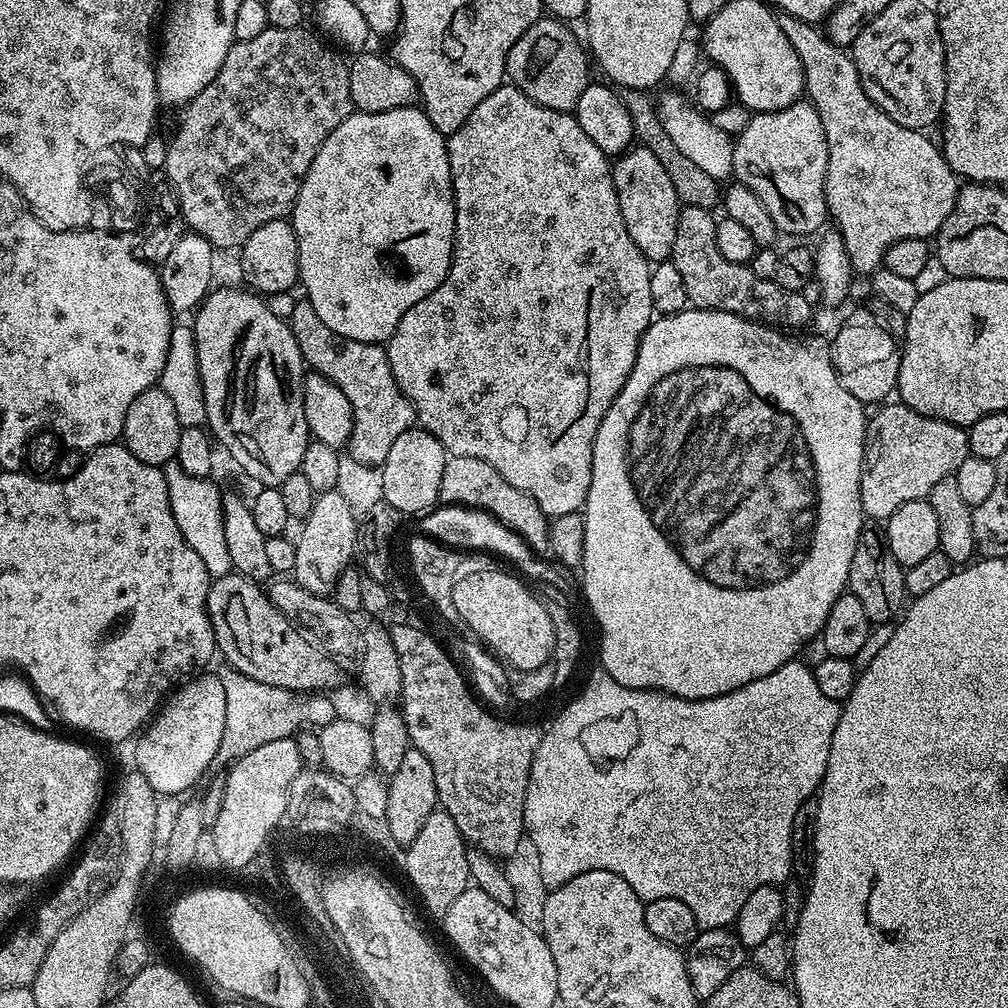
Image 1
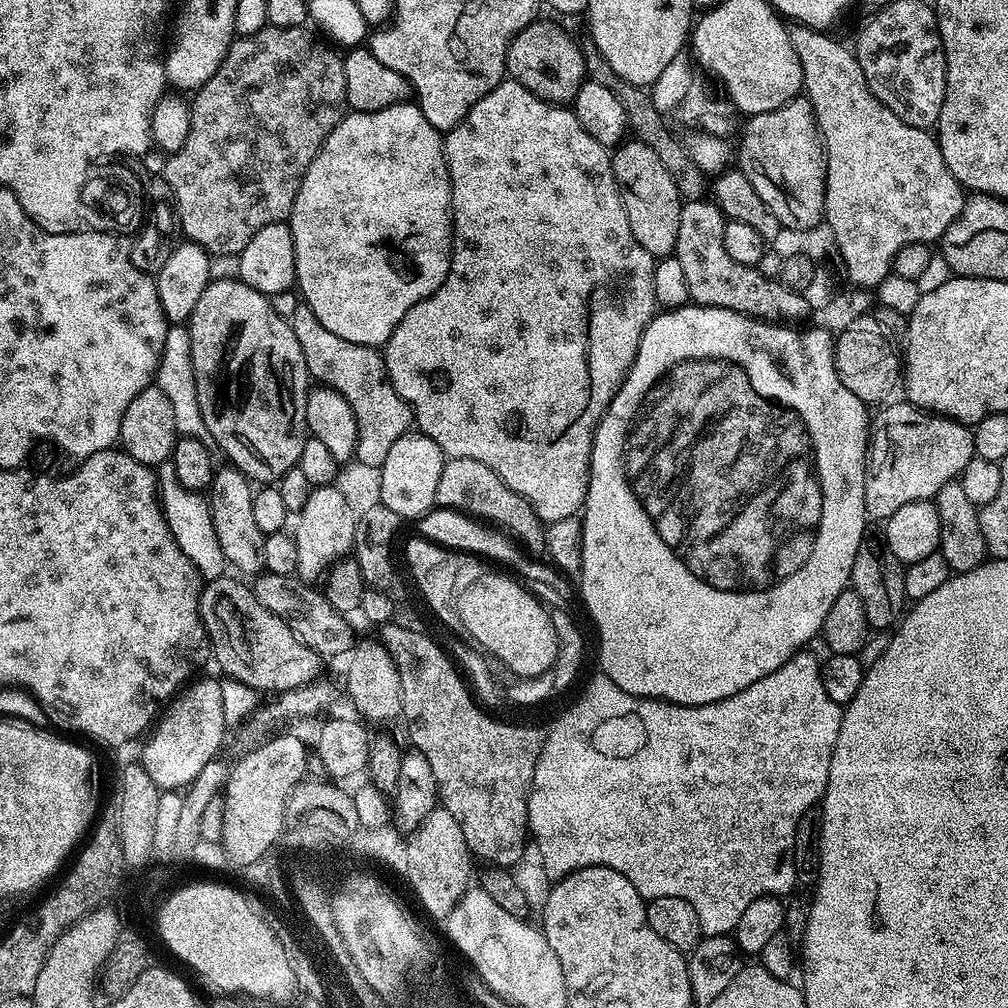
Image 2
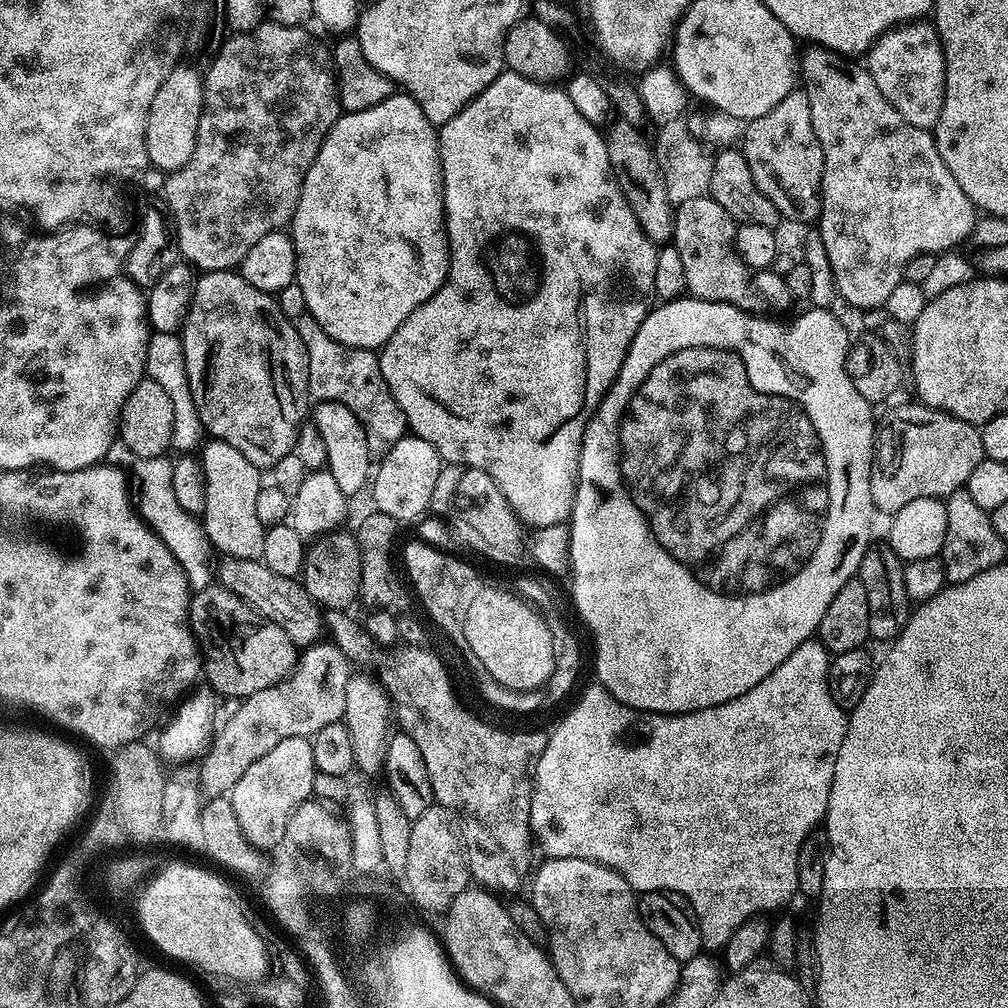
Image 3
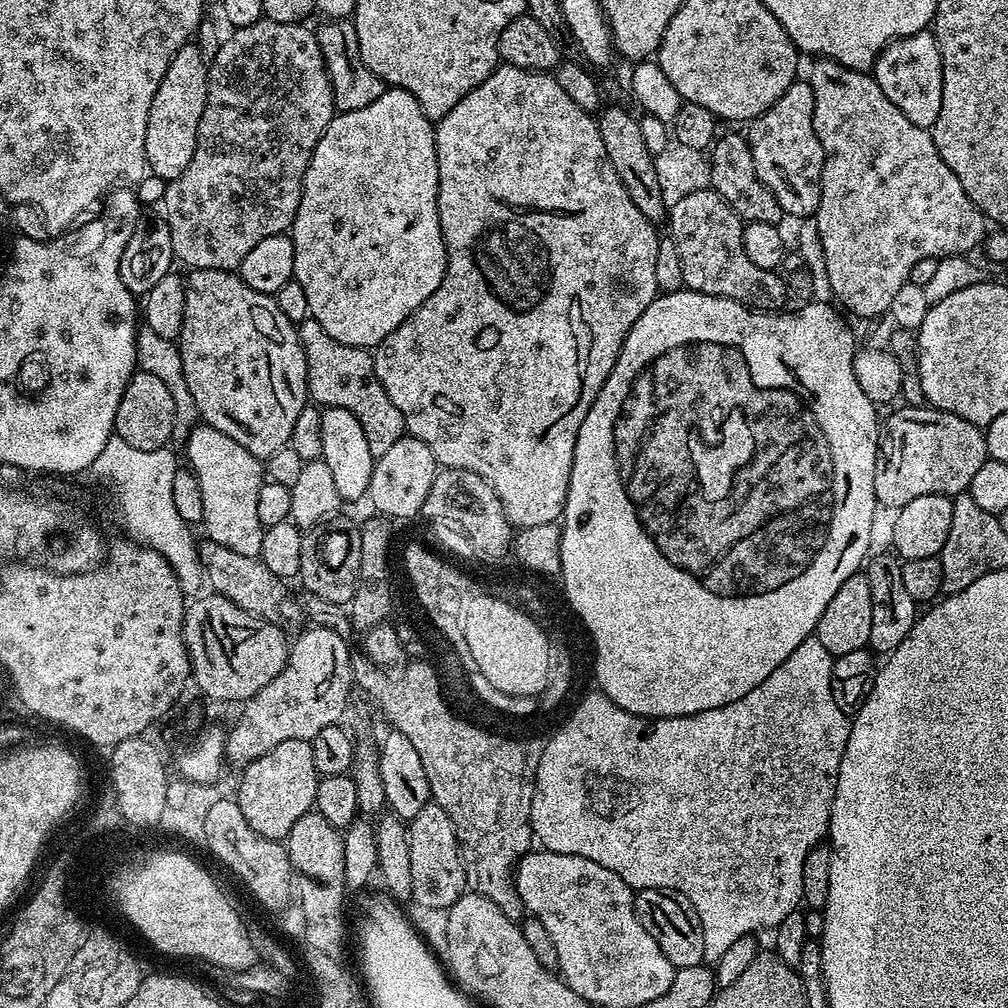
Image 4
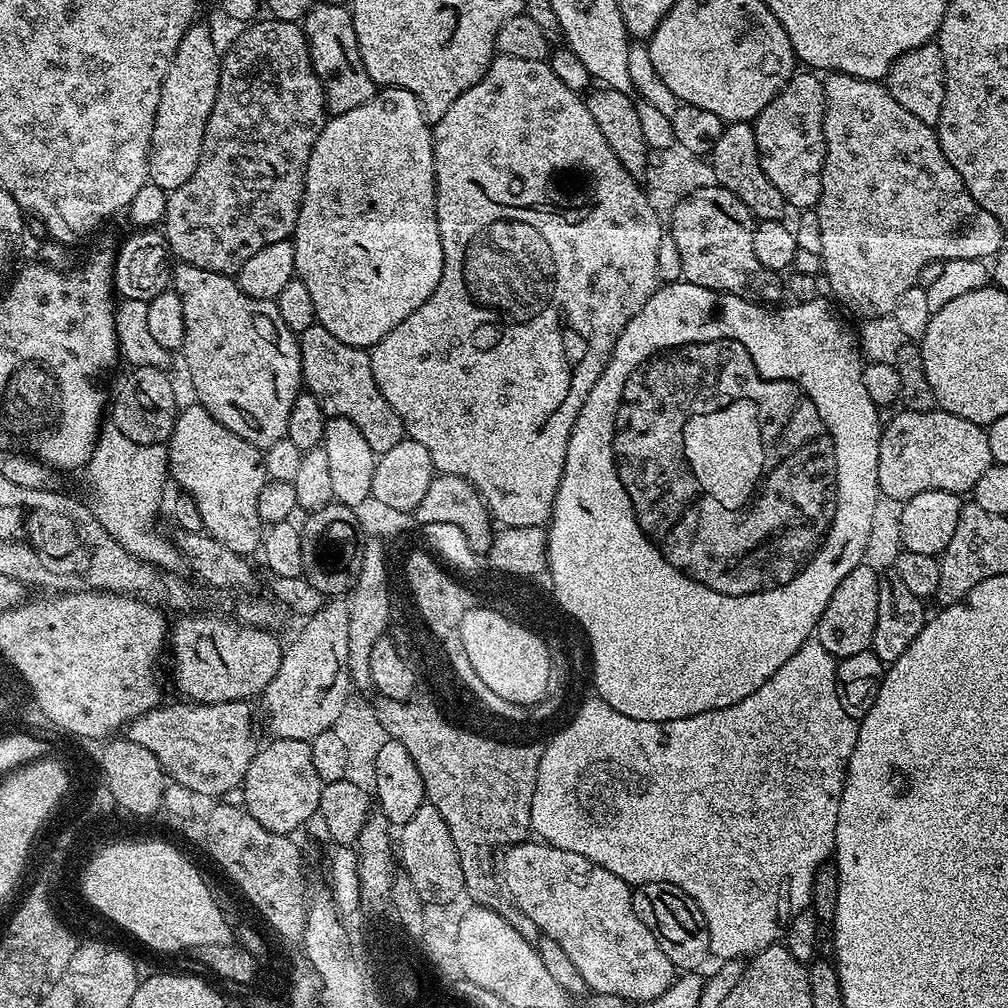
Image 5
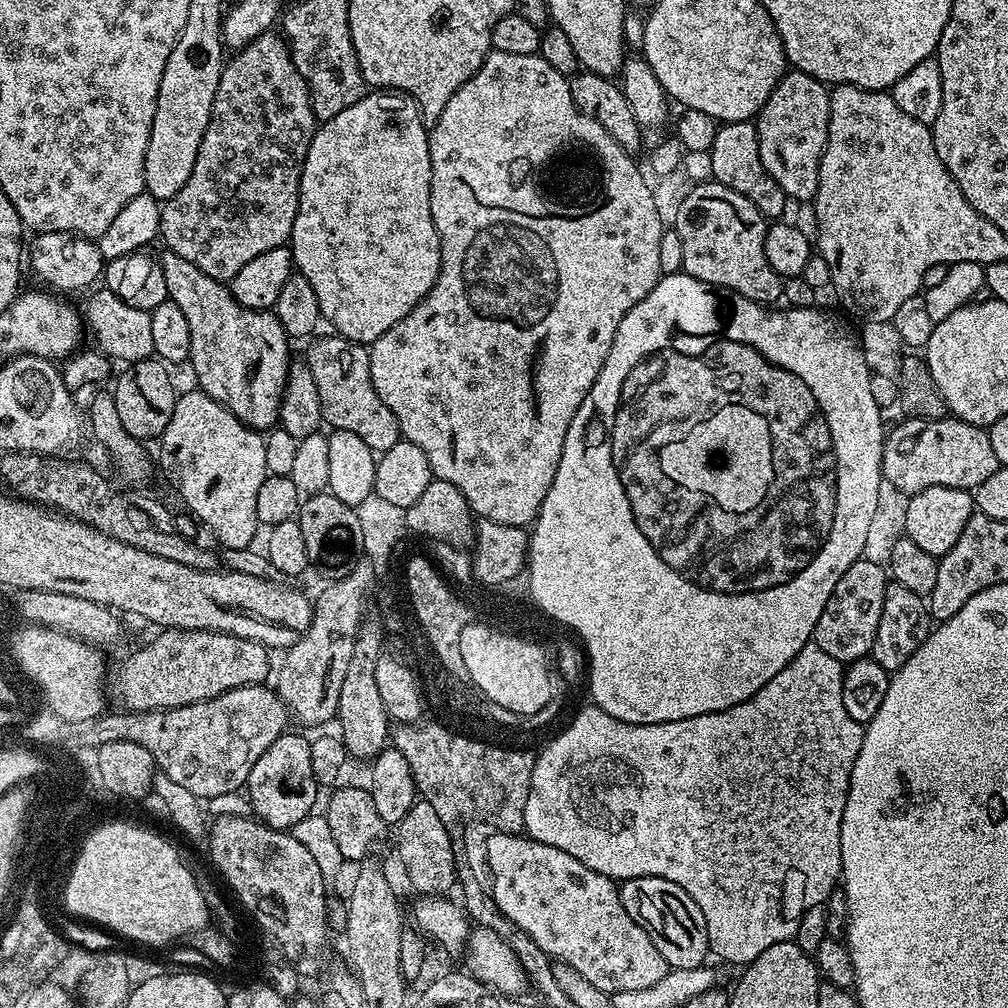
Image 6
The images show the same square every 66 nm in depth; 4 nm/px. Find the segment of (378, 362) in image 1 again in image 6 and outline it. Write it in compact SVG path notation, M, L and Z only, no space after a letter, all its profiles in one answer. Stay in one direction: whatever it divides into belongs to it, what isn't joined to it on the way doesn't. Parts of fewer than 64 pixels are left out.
M317 335L307 345L306 363L310 374L314 374L314 386L318 386L323 423L332 430L350 430L350 434L358 434L358 438L362 438L362 442L366 442L366 446L370 446L374 453L390 450L390 446L402 438L400 427L398 418L394 418L394 410L390 410L390 406L378 398L378 390L374 390L374 382L370 378L368 348L342 335L331 335Z

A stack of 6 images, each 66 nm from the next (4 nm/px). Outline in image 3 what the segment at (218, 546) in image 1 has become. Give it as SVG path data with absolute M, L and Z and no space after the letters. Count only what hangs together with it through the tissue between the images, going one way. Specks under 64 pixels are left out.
M167 455L139 461L135 465L136 476L140 479L140 496L138 492L138 511L144 521L166 542L170 554L182 566L188 579L188 587L193 593L201 592L214 580L214 549L208 541L203 523L195 515L188 513L178 504L173 489L173 461Z

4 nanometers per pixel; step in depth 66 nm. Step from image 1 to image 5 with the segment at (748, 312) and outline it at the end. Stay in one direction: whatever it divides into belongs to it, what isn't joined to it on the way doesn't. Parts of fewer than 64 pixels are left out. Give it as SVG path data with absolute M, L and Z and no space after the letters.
M713 186L694 190L682 198L670 215L670 234L682 258L682 277L687 283L706 290L734 294L752 304L776 306L785 299L786 284L777 273L766 270L754 254L757 221L752 211L730 190Z

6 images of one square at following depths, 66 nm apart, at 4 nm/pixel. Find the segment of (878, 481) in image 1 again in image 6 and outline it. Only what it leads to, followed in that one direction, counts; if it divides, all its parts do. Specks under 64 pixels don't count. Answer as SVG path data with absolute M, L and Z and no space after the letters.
M955 418L942 420L903 419L884 437L882 476L900 492L915 494L930 486L950 486L974 490L994 470L1001 468L985 429Z

